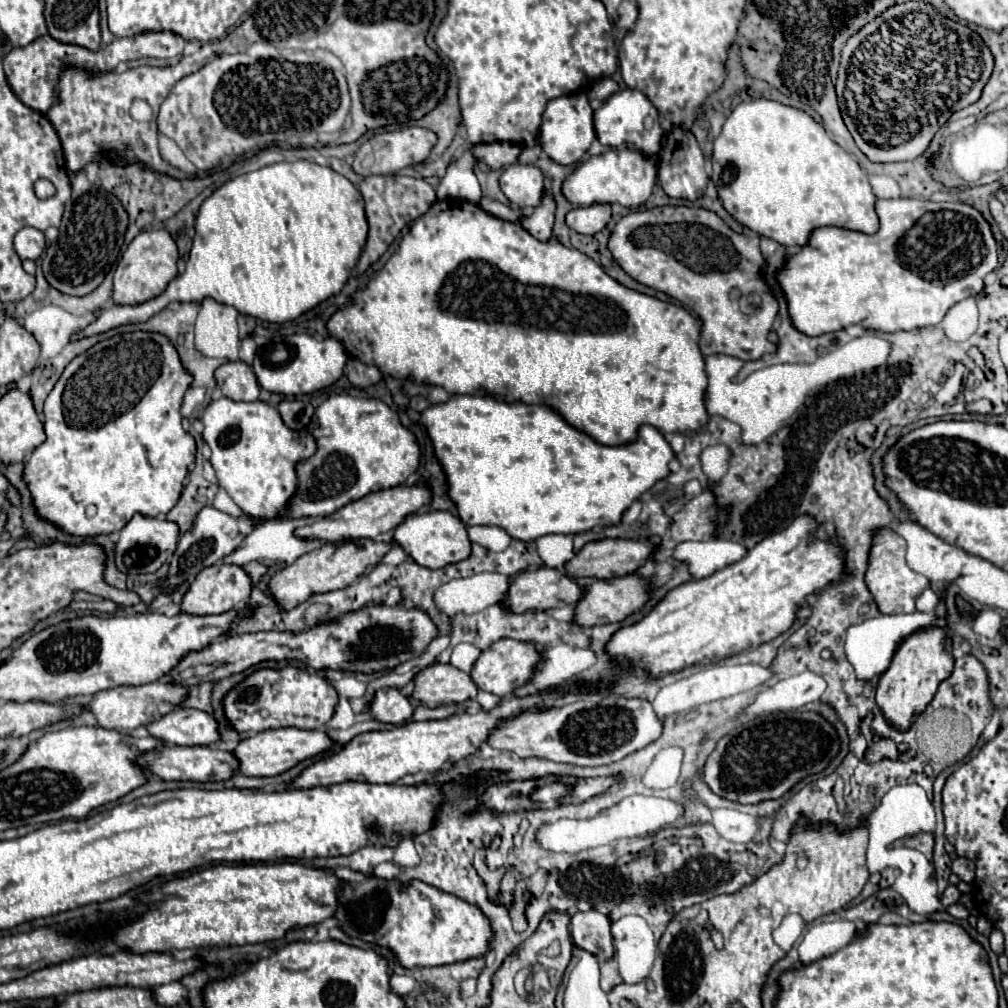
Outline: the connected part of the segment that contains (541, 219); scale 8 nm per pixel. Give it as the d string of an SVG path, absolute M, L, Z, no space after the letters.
M544 192L540 204L534 208L532 214L528 214L526 218L520 218L518 224L530 232L534 238L538 240L548 240L550 232L552 232L552 222L554 222L554 212L556 212L556 202L554 198Z

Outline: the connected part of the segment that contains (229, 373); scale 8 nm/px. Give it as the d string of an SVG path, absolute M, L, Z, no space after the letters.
M228 362L222 364L216 372L216 382L222 394L230 400L244 400L254 402L260 396L260 384L252 368L244 362Z

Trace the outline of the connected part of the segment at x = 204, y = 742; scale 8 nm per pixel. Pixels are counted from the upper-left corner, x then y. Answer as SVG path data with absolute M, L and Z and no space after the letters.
M178 708L148 726L148 732L166 744L210 746L220 740L218 722L212 714L196 708Z

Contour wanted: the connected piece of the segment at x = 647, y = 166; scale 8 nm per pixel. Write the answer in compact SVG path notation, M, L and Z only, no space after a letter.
M608 150L606 154L584 160L576 168L576 172L564 180L562 192L566 200L578 206L620 204L626 208L638 208L650 198L654 182L656 182L656 158L646 160L640 152L634 150Z

